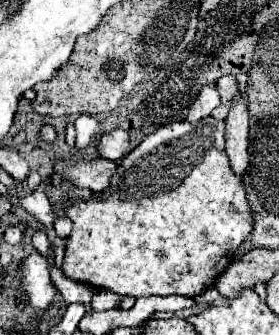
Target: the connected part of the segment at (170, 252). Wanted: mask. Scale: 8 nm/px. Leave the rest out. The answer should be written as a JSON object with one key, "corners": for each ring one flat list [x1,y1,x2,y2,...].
{"corners":[[205,117,199,119,197,123,189,123,189,121,179,121,179,123,169,123,165,127,159,127,155,133,147,135,117,167,117,171,113,173,113,177,109,179,109,187,107,191,101,191,99,195,93,195,95,199,83,201,83,199,69,199,65,205,65,215,73,221,73,229,67,237,67,245,65,245,65,257,63,257,63,273,65,277,85,283,89,287,95,289,107,289,119,295,131,295,131,297,149,297,149,295,159,295,159,297,167,297,167,295,185,295,185,297,195,297,199,295,205,287,215,285,215,279,221,275,221,271,233,261,233,255,237,251,237,247,245,241,245,237,251,231,251,223,249,223,249,203,245,197,245,189,241,179,231,171,227,153,225,153,225,123,217,121,213,117]]}

